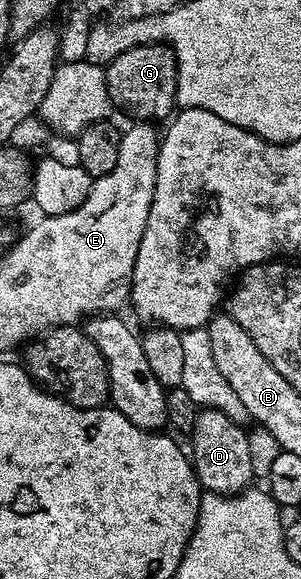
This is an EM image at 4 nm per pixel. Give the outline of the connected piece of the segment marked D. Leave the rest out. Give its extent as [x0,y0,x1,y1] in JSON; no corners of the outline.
[190,409,255,495]

